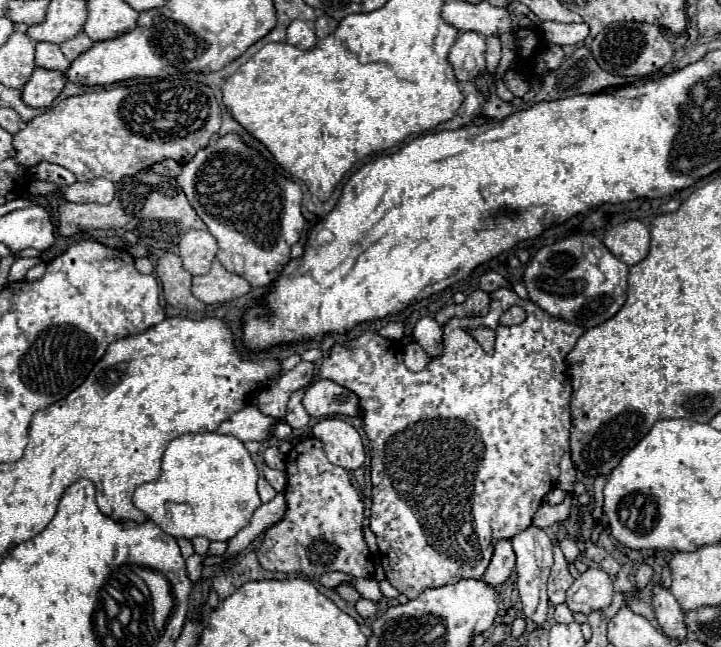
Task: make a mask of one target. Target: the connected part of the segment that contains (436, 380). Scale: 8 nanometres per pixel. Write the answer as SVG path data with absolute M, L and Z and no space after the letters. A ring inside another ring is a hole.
M498 288L490 294L490 312L482 318L452 318L444 324L444 352L428 362L428 366L420 372L410 372L404 366L402 360L402 344L382 338L374 332L364 332L360 338L350 340L346 344L336 344L332 354L322 362L318 376L322 380L332 380L336 384L342 384L344 388L352 390L358 396L360 412L362 412L362 424L364 432L370 440L370 468L372 468L372 508L370 508L370 530L378 538L378 548L382 556L382 566L386 580L404 596L410 600L416 598L422 590L426 588L438 588L446 584L456 584L466 578L480 580L492 560L492 552L498 540L510 540L522 530L526 530L532 524L532 518L536 510L542 504L542 498L556 486L558 482L558 464L564 452L568 452L568 436L570 436L570 416L568 416L568 400L570 400L570 384L566 382L564 370L566 370L566 354L574 348L576 340L582 336L582 328L568 324L564 320L552 320L544 310L540 310L536 304L530 300L518 298L518 294L512 288ZM510 306L522 306L528 314L526 322L520 326L510 326L510 328L500 328L498 318L502 312L506 312ZM478 326L490 326L496 330L496 344L494 352L486 354L482 346L464 332L464 328L478 328Z

